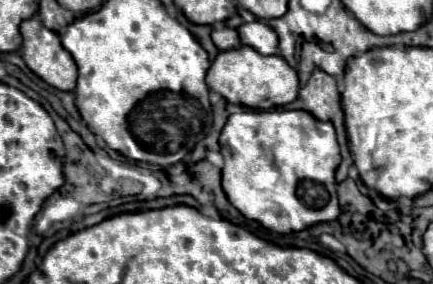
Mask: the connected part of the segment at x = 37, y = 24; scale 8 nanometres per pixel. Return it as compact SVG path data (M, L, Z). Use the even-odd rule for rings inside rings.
M28 18L20 24L20 32L22 32L22 38L24 38L24 44L20 48L20 54L26 62L26 66L36 74L40 76L44 82L48 82L50 86L58 88L58 90L66 90L66 92L72 92L76 88L76 76L78 76L78 70L76 70L76 64L72 60L72 56L64 50L64 46L60 44L60 38L56 32L48 30L38 18Z

